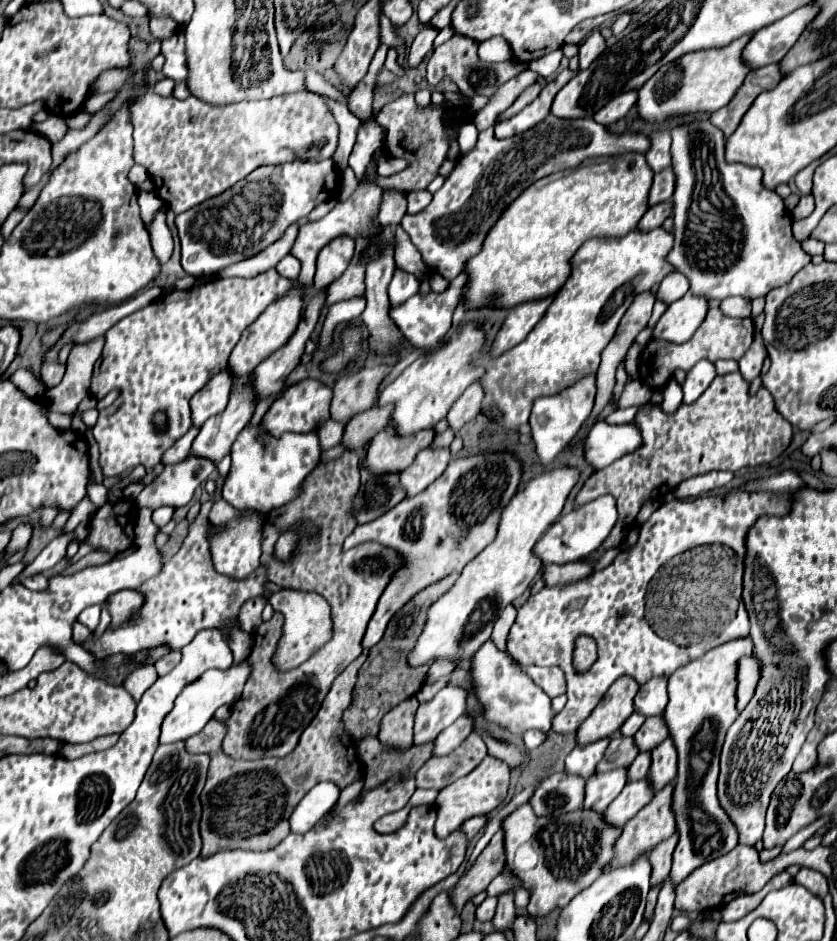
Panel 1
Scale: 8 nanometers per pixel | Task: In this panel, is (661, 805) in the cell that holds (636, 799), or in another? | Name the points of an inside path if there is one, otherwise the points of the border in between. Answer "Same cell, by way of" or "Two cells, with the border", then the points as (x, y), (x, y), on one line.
Two cells, with the border (623, 827), (644, 806), (647, 806), (654, 799), (655, 792)

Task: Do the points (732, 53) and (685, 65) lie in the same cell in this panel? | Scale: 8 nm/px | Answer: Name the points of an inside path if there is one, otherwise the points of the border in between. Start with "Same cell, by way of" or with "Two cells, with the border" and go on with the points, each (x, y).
Same cell, by way of (708, 64)

